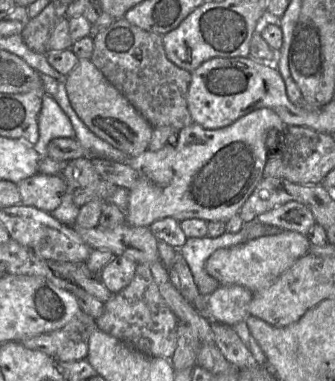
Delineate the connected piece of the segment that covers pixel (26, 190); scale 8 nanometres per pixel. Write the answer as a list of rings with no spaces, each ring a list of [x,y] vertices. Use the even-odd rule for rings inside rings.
[[[37,173],[16,184],[21,204],[51,213],[61,203],[68,185],[60,175]]]

